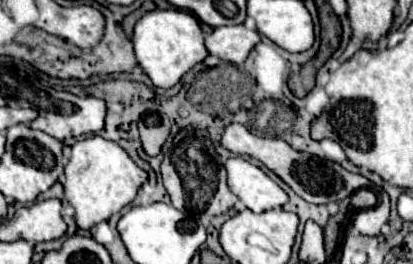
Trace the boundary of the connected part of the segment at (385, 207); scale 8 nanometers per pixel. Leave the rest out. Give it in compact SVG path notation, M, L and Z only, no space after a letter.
M384 190L379 191L378 204L372 210L360 210L354 216L354 228L364 236L378 236L380 228L390 217L390 198Z

